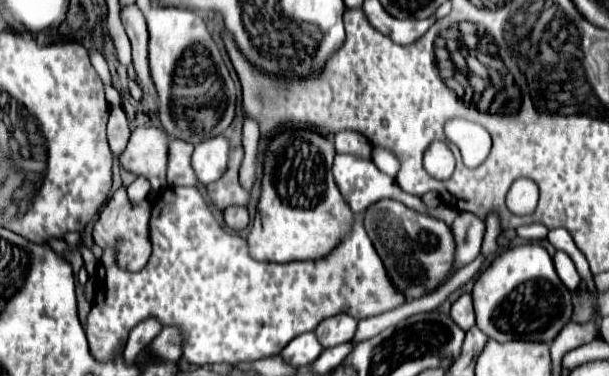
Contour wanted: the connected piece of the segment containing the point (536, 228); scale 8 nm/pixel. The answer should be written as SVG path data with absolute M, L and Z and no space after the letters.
M539 223L523 225L516 230L517 236L526 241L539 241L547 237L547 227Z

